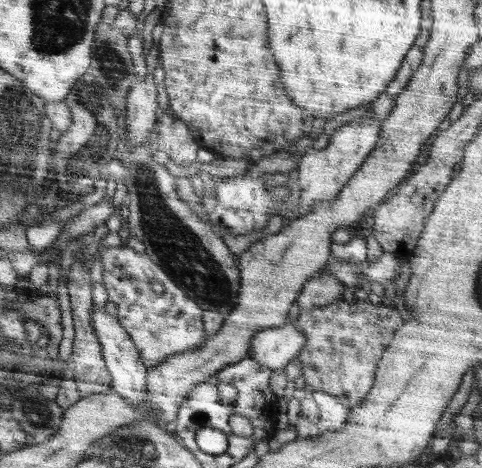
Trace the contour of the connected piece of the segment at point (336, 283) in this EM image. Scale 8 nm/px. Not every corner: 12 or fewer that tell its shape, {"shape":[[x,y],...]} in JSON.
{"shape":[[333,274],[305,282],[296,302],[312,311],[337,302],[345,286]]}

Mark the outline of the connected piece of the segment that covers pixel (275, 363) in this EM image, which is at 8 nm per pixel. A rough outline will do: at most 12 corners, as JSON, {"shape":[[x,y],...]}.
{"shape":[[287,322],[264,329],[249,356],[270,370],[303,350],[305,334]]}

